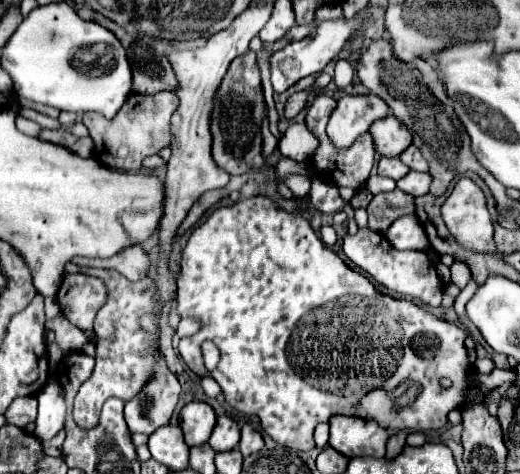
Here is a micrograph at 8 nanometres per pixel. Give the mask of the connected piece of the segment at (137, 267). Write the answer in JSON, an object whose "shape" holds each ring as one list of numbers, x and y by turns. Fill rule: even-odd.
{"shape":[[141,245,135,249,125,249,125,253,119,253,117,257,111,259,77,259,77,265,91,265,91,267,107,267,107,269,117,269,123,277,131,281,139,281,147,277,149,271,149,255,143,251]]}

